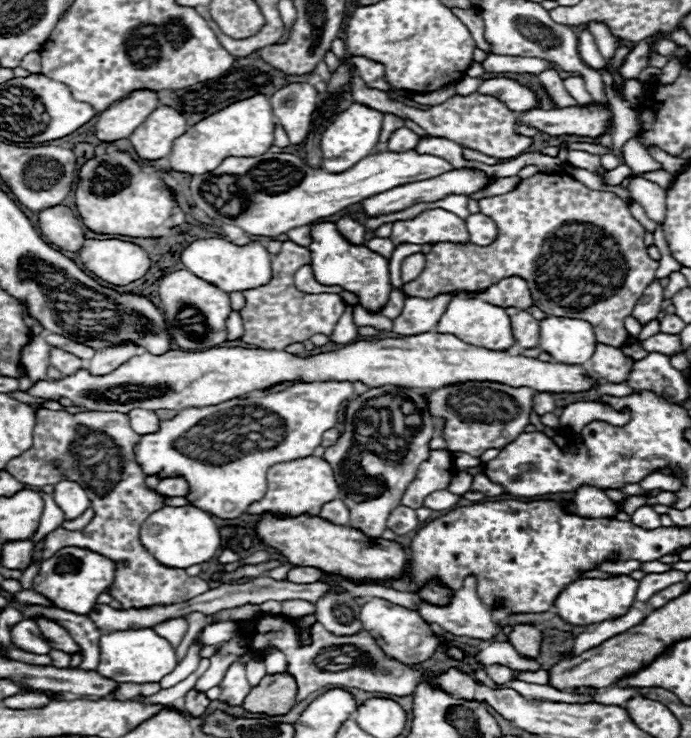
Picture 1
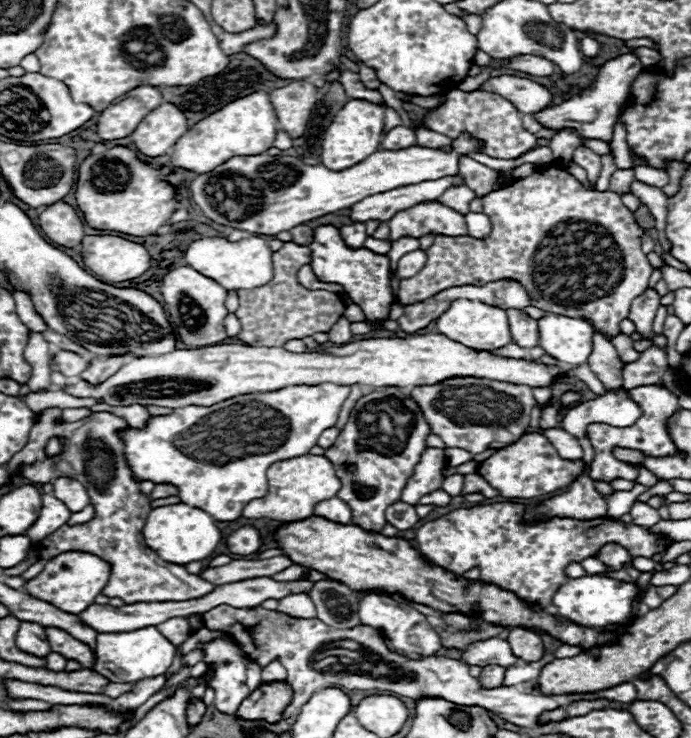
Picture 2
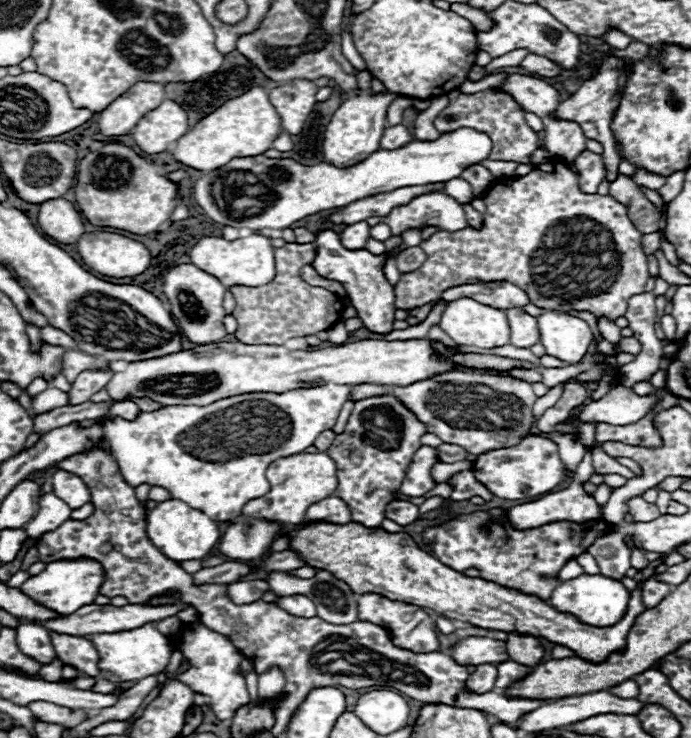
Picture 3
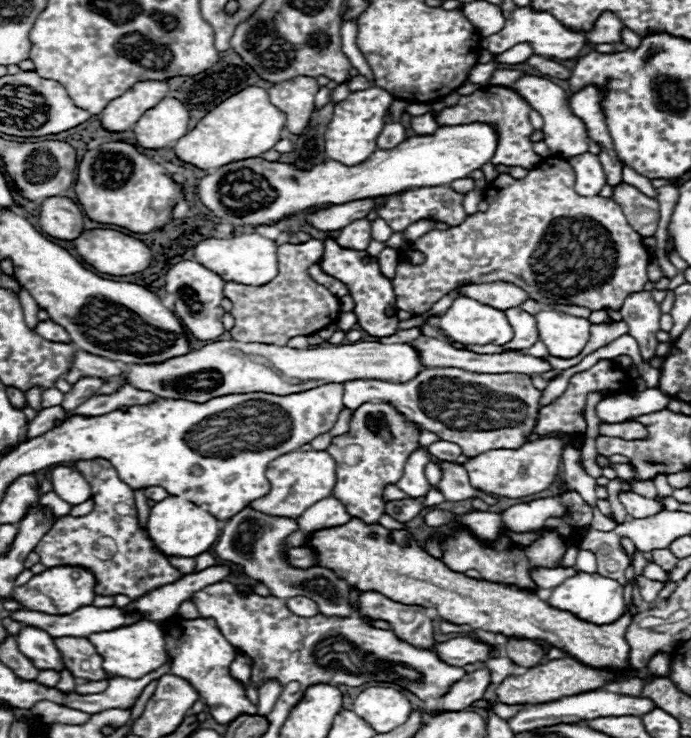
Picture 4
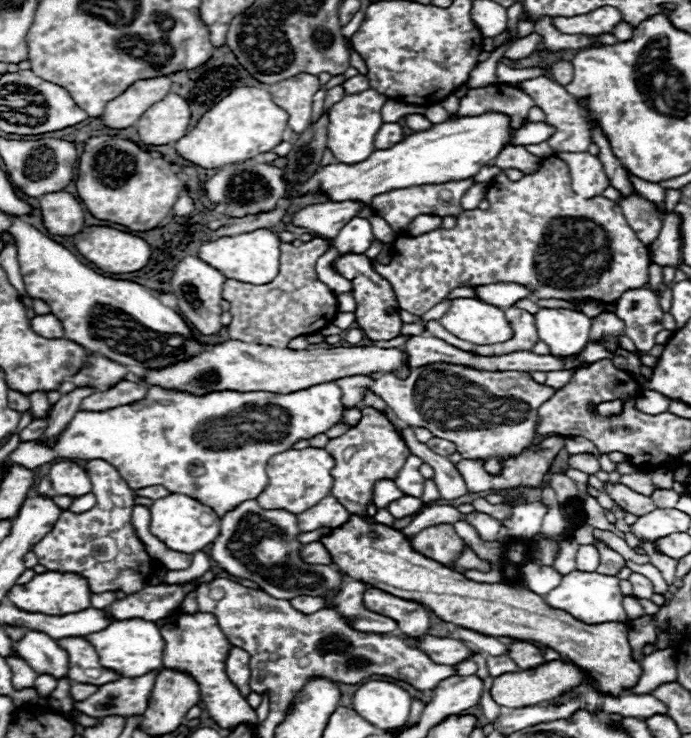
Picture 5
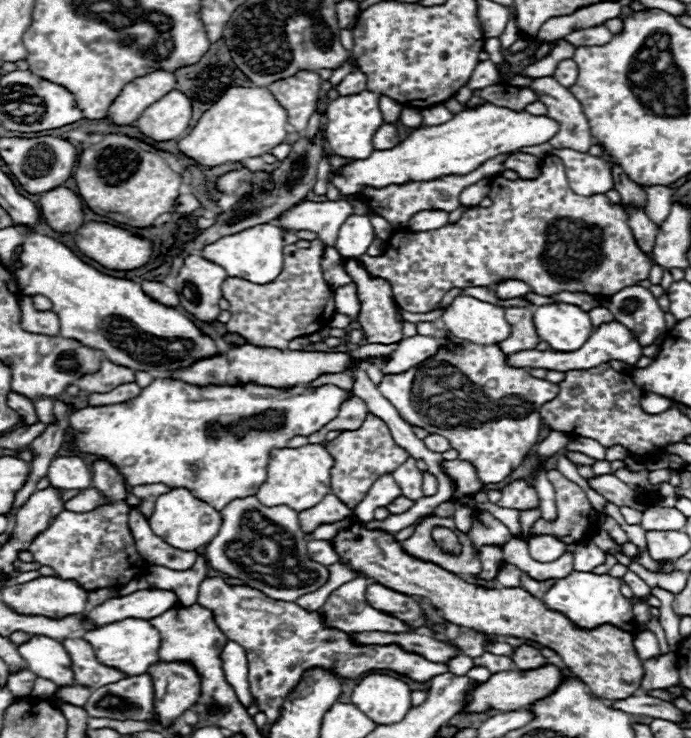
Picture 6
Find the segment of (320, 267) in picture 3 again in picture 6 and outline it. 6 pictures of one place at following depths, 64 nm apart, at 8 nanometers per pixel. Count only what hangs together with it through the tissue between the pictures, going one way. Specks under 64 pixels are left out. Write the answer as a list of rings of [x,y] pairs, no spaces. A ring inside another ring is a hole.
[[[356,258],[344,260],[344,270],[346,274],[352,278],[352,282],[356,284],[358,290],[358,300],[360,300],[360,312],[358,312],[358,324],[362,326],[364,338],[370,344],[392,344],[392,342],[400,342],[402,340],[402,316],[400,316],[400,308],[396,306],[396,300],[392,296],[390,284],[382,278],[374,278],[366,272],[366,268],[362,266],[362,262],[358,262]]]

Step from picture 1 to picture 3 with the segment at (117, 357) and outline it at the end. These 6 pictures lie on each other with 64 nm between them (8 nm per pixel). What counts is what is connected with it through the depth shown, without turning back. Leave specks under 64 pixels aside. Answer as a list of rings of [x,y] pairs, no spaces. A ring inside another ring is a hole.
[[[110,366],[108,370],[86,370],[82,374],[78,374],[78,378],[72,384],[70,394],[70,404],[82,404],[86,400],[90,400],[90,396],[94,392],[98,392],[114,374],[116,370]]]

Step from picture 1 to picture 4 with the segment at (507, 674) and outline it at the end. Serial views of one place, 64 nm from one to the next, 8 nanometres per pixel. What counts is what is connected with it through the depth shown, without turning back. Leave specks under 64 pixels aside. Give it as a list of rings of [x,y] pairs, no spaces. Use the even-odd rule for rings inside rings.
[[[486,666],[478,668],[476,672],[468,674],[458,684],[454,684],[454,688],[450,688],[450,692],[440,700],[438,710],[464,710],[464,708],[468,708],[474,700],[484,696],[490,682],[492,682],[490,670]]]

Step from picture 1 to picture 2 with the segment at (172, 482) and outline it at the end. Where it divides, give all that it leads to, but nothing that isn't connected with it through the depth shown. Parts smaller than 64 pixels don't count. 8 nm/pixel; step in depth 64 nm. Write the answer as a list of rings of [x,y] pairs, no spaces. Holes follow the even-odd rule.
[[[156,484],[156,488],[150,494],[154,500],[156,498],[166,498],[166,496],[178,496],[178,488],[172,484]]]

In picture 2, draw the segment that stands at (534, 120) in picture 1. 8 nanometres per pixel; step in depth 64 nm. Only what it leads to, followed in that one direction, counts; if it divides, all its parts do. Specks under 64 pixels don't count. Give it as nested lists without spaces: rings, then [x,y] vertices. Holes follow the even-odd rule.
[[[622,54],[610,62],[606,62],[594,82],[592,90],[584,90],[580,96],[572,96],[572,100],[562,102],[554,108],[546,108],[534,114],[536,122],[540,122],[546,130],[562,130],[562,128],[574,128],[578,134],[587,139],[600,139],[610,142],[612,140],[612,128],[618,116],[620,104],[628,100],[630,84],[634,78],[642,72],[642,62],[638,60],[636,54]]]

